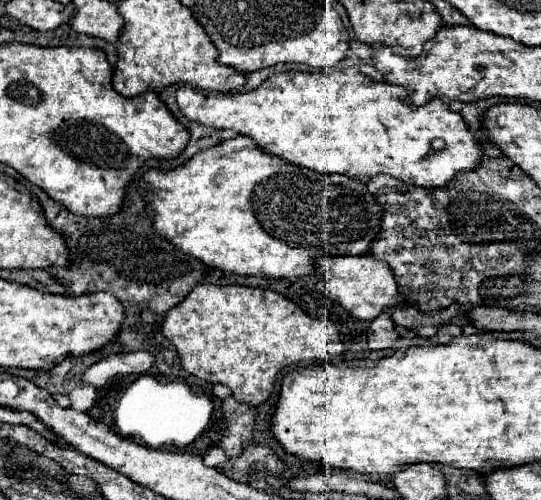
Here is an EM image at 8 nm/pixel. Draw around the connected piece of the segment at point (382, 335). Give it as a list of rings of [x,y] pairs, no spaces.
[[[381,314],[377,316],[375,322],[369,324],[369,330],[367,330],[367,342],[369,342],[369,348],[371,350],[383,350],[383,348],[393,348],[393,340],[397,338],[397,332],[395,332],[395,324],[391,320],[389,314]]]

